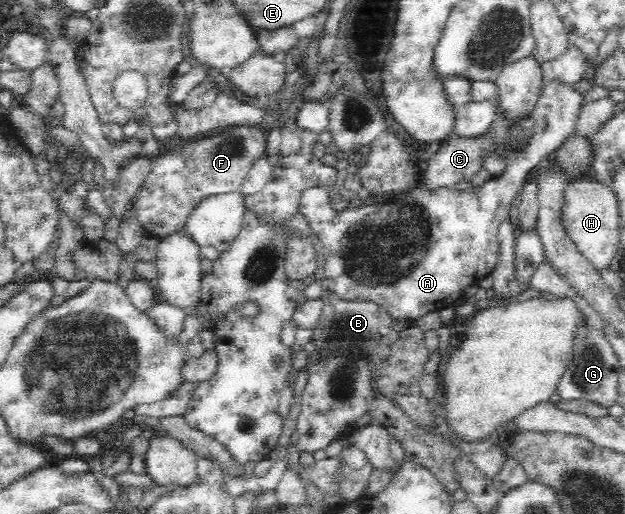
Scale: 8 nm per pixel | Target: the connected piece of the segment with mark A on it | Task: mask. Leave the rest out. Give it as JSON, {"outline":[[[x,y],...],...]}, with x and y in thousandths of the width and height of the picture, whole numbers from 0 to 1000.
{"outline":[[[875,161],[870,165],[866,189],[858,200],[854,216],[851,218],[851,230],[854,232],[854,253],[837,292],[822,298],[813,311],[811,331],[792,346],[786,346],[782,352],[770,362],[754,364],[746,370],[736,372],[731,366],[701,366],[699,372],[690,372],[683,364],[672,362],[664,366],[662,372],[653,374],[651,381],[640,381],[630,385],[629,389],[610,389],[610,399],[600,412],[597,412],[597,401],[590,397],[590,391],[584,395],[565,397],[563,403],[554,405],[552,409],[542,412],[530,403],[528,387],[525,383],[523,366],[504,364],[488,366],[485,377],[480,381],[478,389],[478,409],[482,416],[490,424],[494,434],[501,455],[507,459],[512,467],[512,475],[517,482],[517,492],[520,494],[520,518],[518,518],[518,539],[514,547],[517,562],[534,568],[542,580],[554,586],[584,586],[592,589],[600,589],[621,607],[621,613],[627,621],[635,621],[640,625],[664,623],[672,615],[682,613],[688,607],[701,607],[707,599],[715,599],[715,595],[725,595],[733,588],[741,576],[746,560],[750,556],[762,554],[776,541],[779,533],[784,533],[790,525],[792,516],[797,512],[800,498],[800,477],[797,465],[797,444],[800,436],[814,426],[814,409],[821,401],[821,389],[827,385],[827,374],[832,372],[837,356],[845,350],[845,344],[851,342],[853,333],[862,319],[864,311],[870,305],[885,300],[902,276],[904,268],[917,257],[922,237],[926,232],[930,210],[934,206],[934,187],[931,187],[923,173],[917,173],[917,165],[901,163],[901,161]]]}

